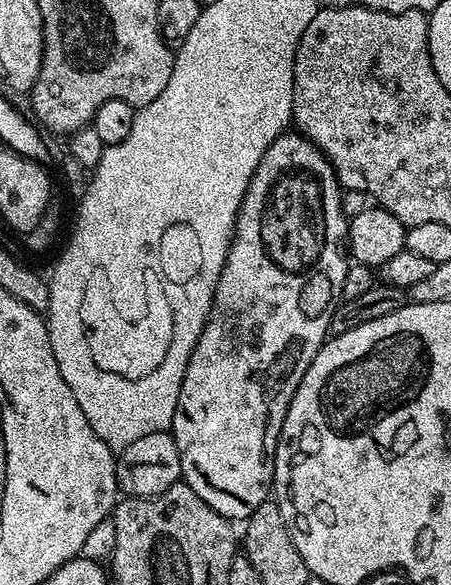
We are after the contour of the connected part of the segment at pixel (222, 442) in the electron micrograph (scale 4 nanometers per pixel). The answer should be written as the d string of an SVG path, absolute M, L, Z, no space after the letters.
M284 133L277 137L277 141L273 141L273 145L269 145L265 157L261 157L261 165L257 165L247 186L245 197L239 206L235 222L235 237L231 240L227 260L223 271L219 274L211 311L207 315L207 323L189 357L189 365L185 369L185 381L181 385L181 397L177 397L177 413L173 417L170 429L177 449L180 451L181 467L183 469L191 467L189 482L193 493L197 493L197 497L201 497L205 505L217 509L217 513L221 513L232 521L238 521L238 519L245 521L262 503L268 502L275 482L275 450L287 410L297 393L297 385L301 385L301 377L305 377L305 369L309 369L313 357L322 349L328 338L331 315L340 302L345 273L349 266L347 245L349 215L348 212L343 212L342 194L344 195L344 192L341 190L339 179L326 155L319 148L314 147L305 136L298 133Z

